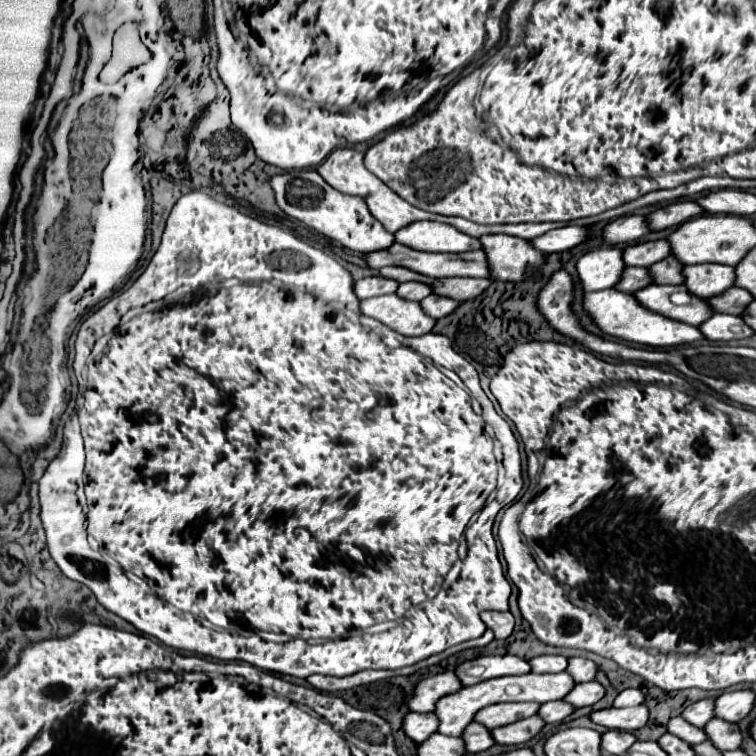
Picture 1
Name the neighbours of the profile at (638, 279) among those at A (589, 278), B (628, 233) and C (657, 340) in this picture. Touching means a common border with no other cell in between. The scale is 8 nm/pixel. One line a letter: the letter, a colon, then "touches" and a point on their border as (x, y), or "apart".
A: touches (621, 277)
B: apart
C: touches (623, 291)

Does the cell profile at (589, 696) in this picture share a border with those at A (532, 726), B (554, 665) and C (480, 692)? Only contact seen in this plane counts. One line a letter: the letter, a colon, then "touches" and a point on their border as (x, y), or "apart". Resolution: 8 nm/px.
A: apart
B: apart
C: touches (570, 691)

